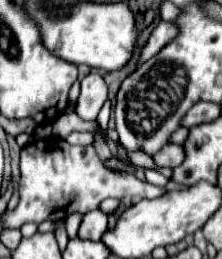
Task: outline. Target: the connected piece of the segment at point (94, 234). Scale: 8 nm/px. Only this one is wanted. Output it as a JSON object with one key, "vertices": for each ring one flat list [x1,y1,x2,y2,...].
{"vertices":[[100,209,90,211,82,217,82,225,78,231,80,239,92,239,92,241,100,241,102,235,108,231,108,215]]}

